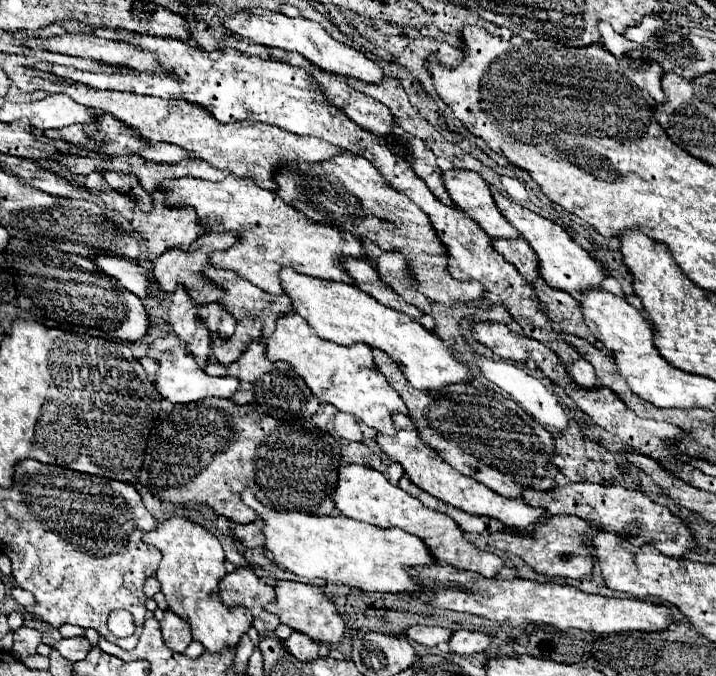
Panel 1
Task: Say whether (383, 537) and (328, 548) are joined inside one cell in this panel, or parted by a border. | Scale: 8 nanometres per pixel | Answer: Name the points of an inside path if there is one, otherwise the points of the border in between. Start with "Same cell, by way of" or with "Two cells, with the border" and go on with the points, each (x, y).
Same cell, by way of (357, 548)

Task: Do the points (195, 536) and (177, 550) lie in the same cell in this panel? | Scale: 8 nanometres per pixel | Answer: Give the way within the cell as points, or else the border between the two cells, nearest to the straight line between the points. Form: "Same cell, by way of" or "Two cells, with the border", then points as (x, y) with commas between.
Same cell, by way of (197, 549)

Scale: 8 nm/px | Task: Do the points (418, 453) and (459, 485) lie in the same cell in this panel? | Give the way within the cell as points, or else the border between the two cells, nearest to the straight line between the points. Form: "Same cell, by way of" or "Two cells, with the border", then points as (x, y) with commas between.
Same cell, by way of (435, 473)

